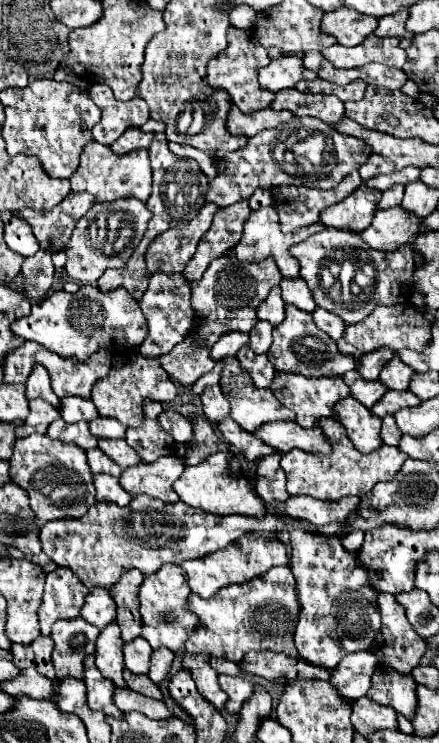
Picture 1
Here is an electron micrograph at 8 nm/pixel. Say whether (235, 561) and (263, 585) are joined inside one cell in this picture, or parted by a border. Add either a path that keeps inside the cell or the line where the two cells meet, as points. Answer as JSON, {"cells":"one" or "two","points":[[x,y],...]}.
{"cells":"two","points":[[215,596],[216,592],[220,591],[220,588],[225,588],[232,584],[248,583],[252,578],[264,575],[273,567],[289,566]]}

